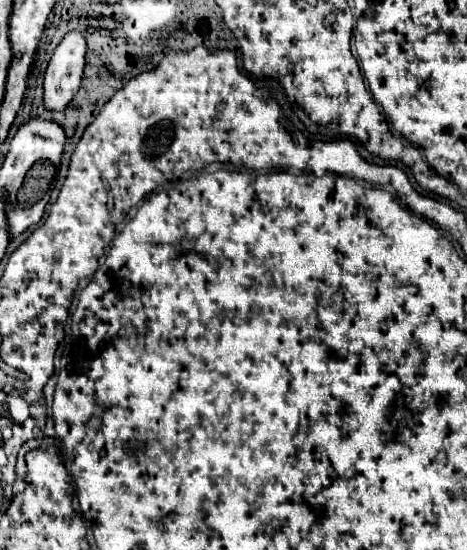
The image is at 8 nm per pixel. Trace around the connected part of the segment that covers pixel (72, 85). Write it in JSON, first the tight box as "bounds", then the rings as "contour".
{"bounds":[43,33,85,111],"contour":[[[67,33],[53,51],[43,75],[43,105],[49,111],[63,111],[81,85],[85,67],[85,39],[81,33]]]}

